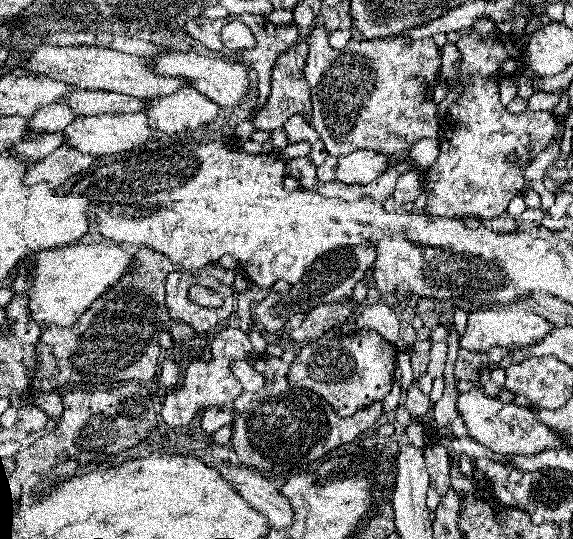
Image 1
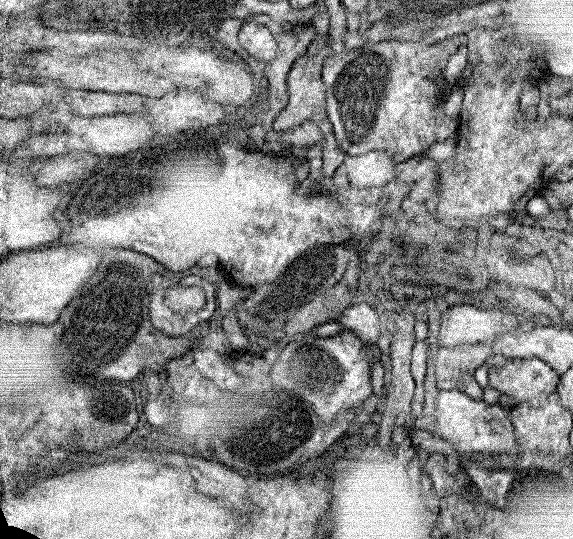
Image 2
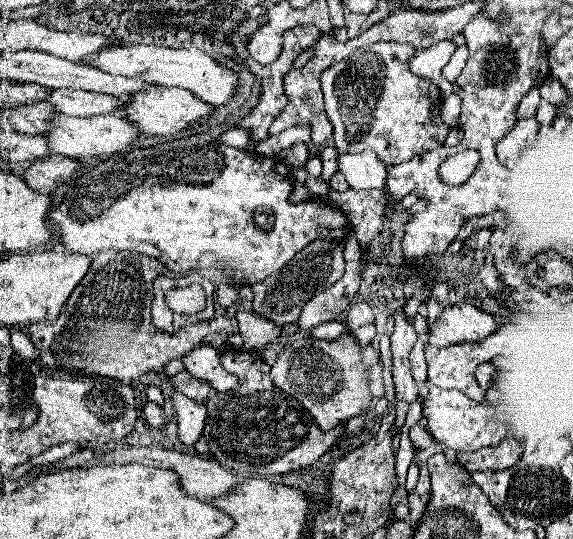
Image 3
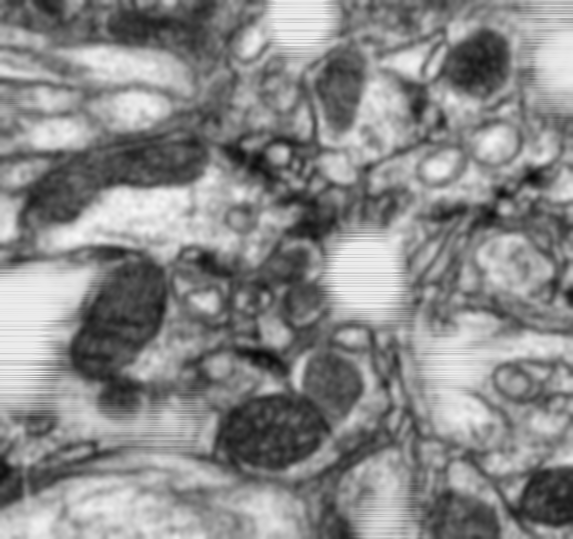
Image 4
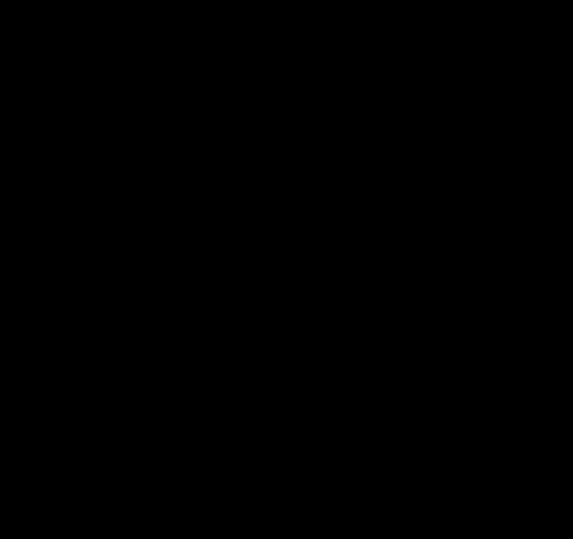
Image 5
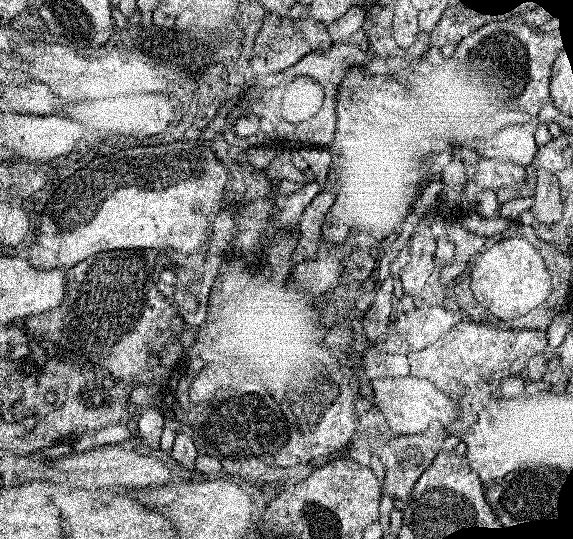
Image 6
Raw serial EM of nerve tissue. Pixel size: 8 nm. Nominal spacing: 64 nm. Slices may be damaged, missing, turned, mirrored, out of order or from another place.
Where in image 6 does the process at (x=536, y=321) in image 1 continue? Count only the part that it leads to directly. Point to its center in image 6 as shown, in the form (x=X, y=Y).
(x=410, y=333)

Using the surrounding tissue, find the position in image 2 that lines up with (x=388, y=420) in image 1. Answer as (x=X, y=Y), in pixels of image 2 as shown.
(x=370, y=420)

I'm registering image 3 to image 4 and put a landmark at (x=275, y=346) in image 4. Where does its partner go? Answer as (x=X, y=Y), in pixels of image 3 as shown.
(x=257, y=343)

